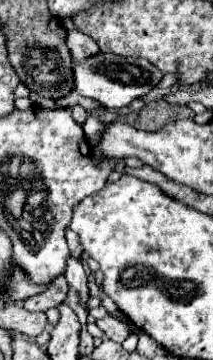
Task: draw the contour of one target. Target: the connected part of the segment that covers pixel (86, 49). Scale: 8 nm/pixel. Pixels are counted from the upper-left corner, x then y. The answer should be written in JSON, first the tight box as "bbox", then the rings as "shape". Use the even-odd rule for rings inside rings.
{"bbox":[68,31,100,61],"shape":[[[68,31],[68,47],[70,47],[72,57],[76,61],[84,61],[84,59],[100,53],[100,49],[94,43],[94,39],[84,35],[84,33],[80,33],[80,31]]]}

